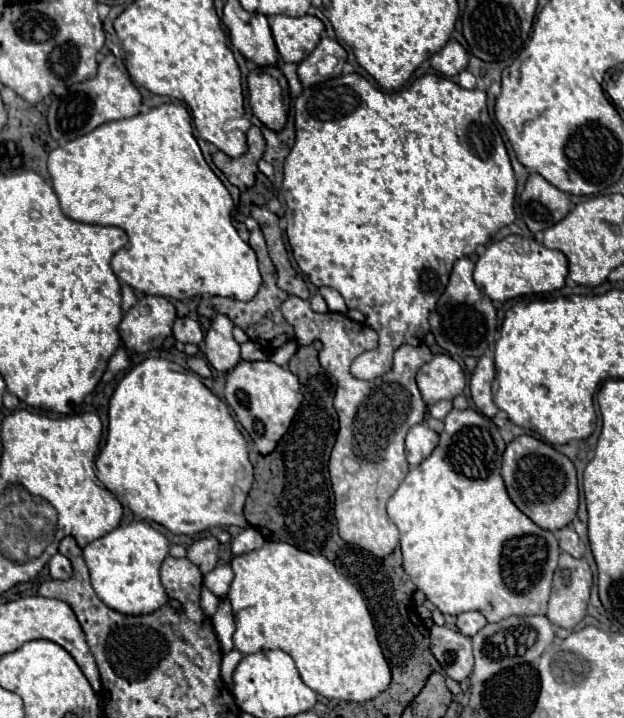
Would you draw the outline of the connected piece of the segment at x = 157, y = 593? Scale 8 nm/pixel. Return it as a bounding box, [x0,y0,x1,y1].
[83,521,183,615]

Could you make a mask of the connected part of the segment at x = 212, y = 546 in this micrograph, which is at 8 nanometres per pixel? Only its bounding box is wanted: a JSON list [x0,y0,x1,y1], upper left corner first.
[187,537,219,575]

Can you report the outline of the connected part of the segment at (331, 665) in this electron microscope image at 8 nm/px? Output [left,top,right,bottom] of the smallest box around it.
[227,543,391,701]

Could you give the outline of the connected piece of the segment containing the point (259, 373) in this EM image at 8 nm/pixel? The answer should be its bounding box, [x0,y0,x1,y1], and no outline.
[223,361,303,455]

